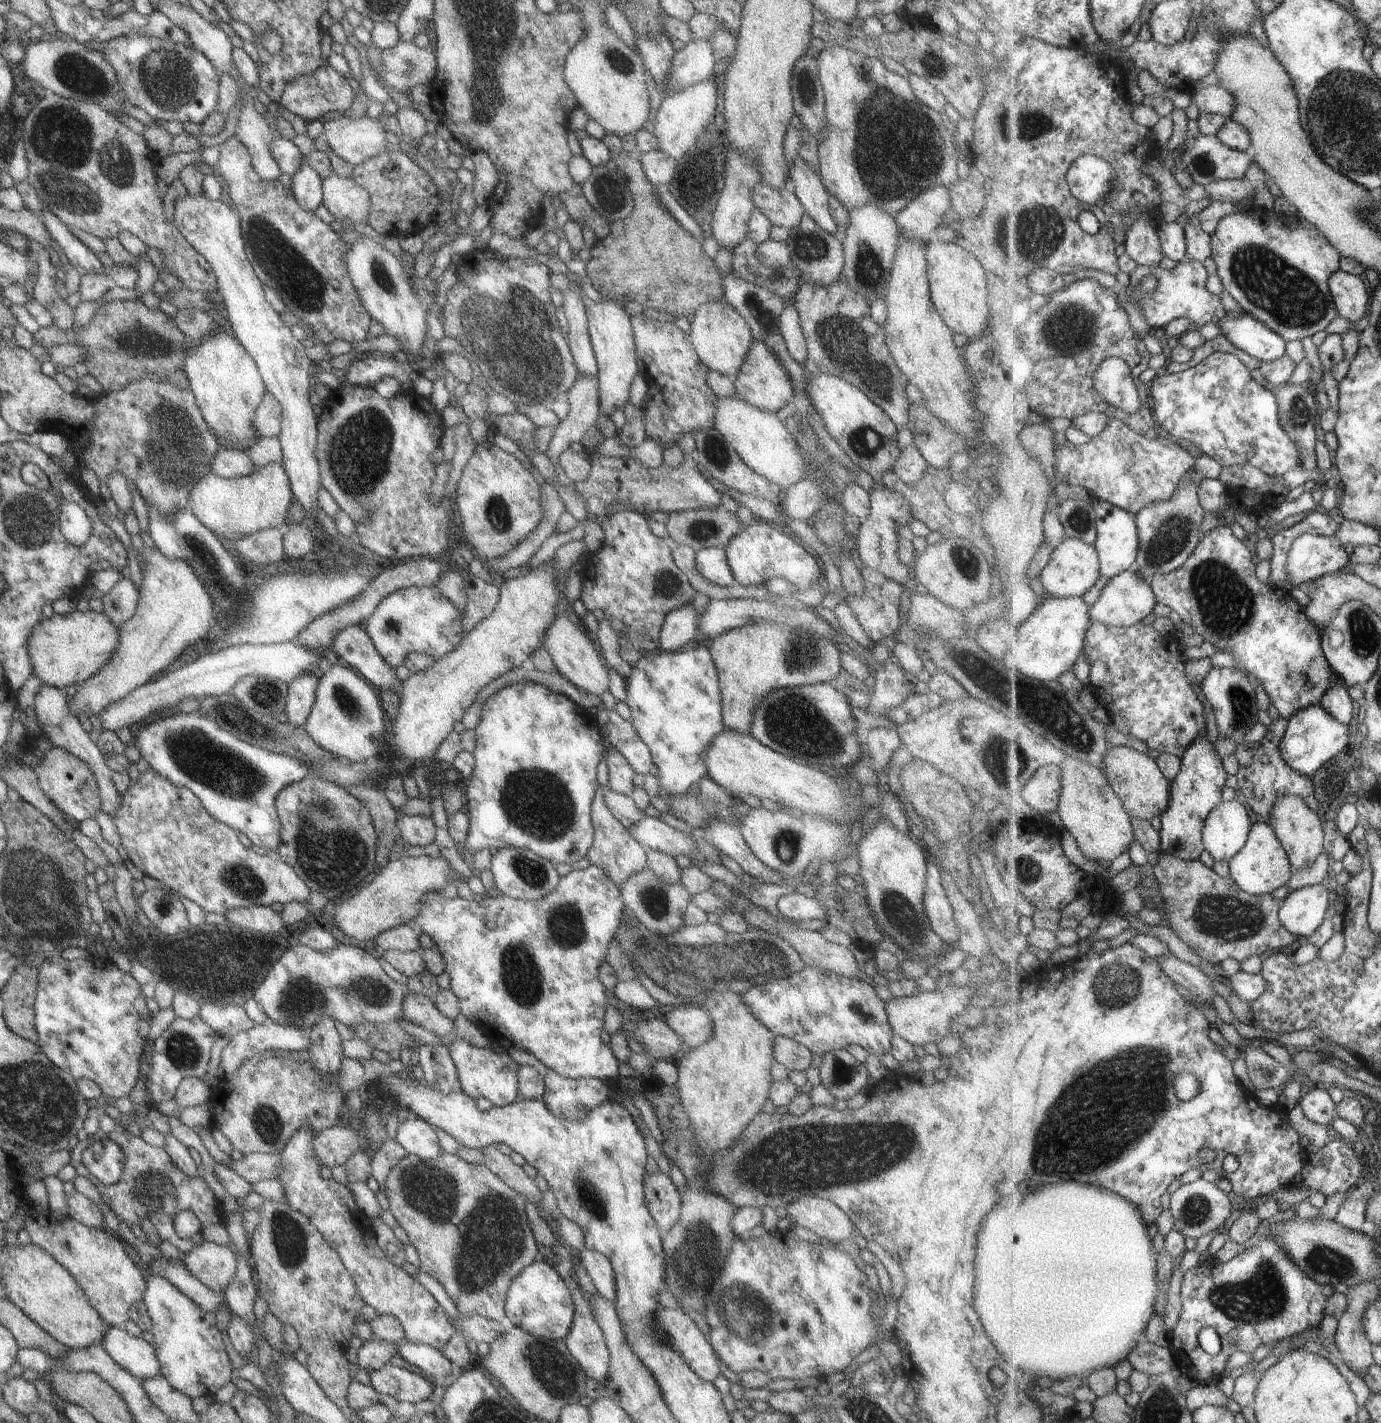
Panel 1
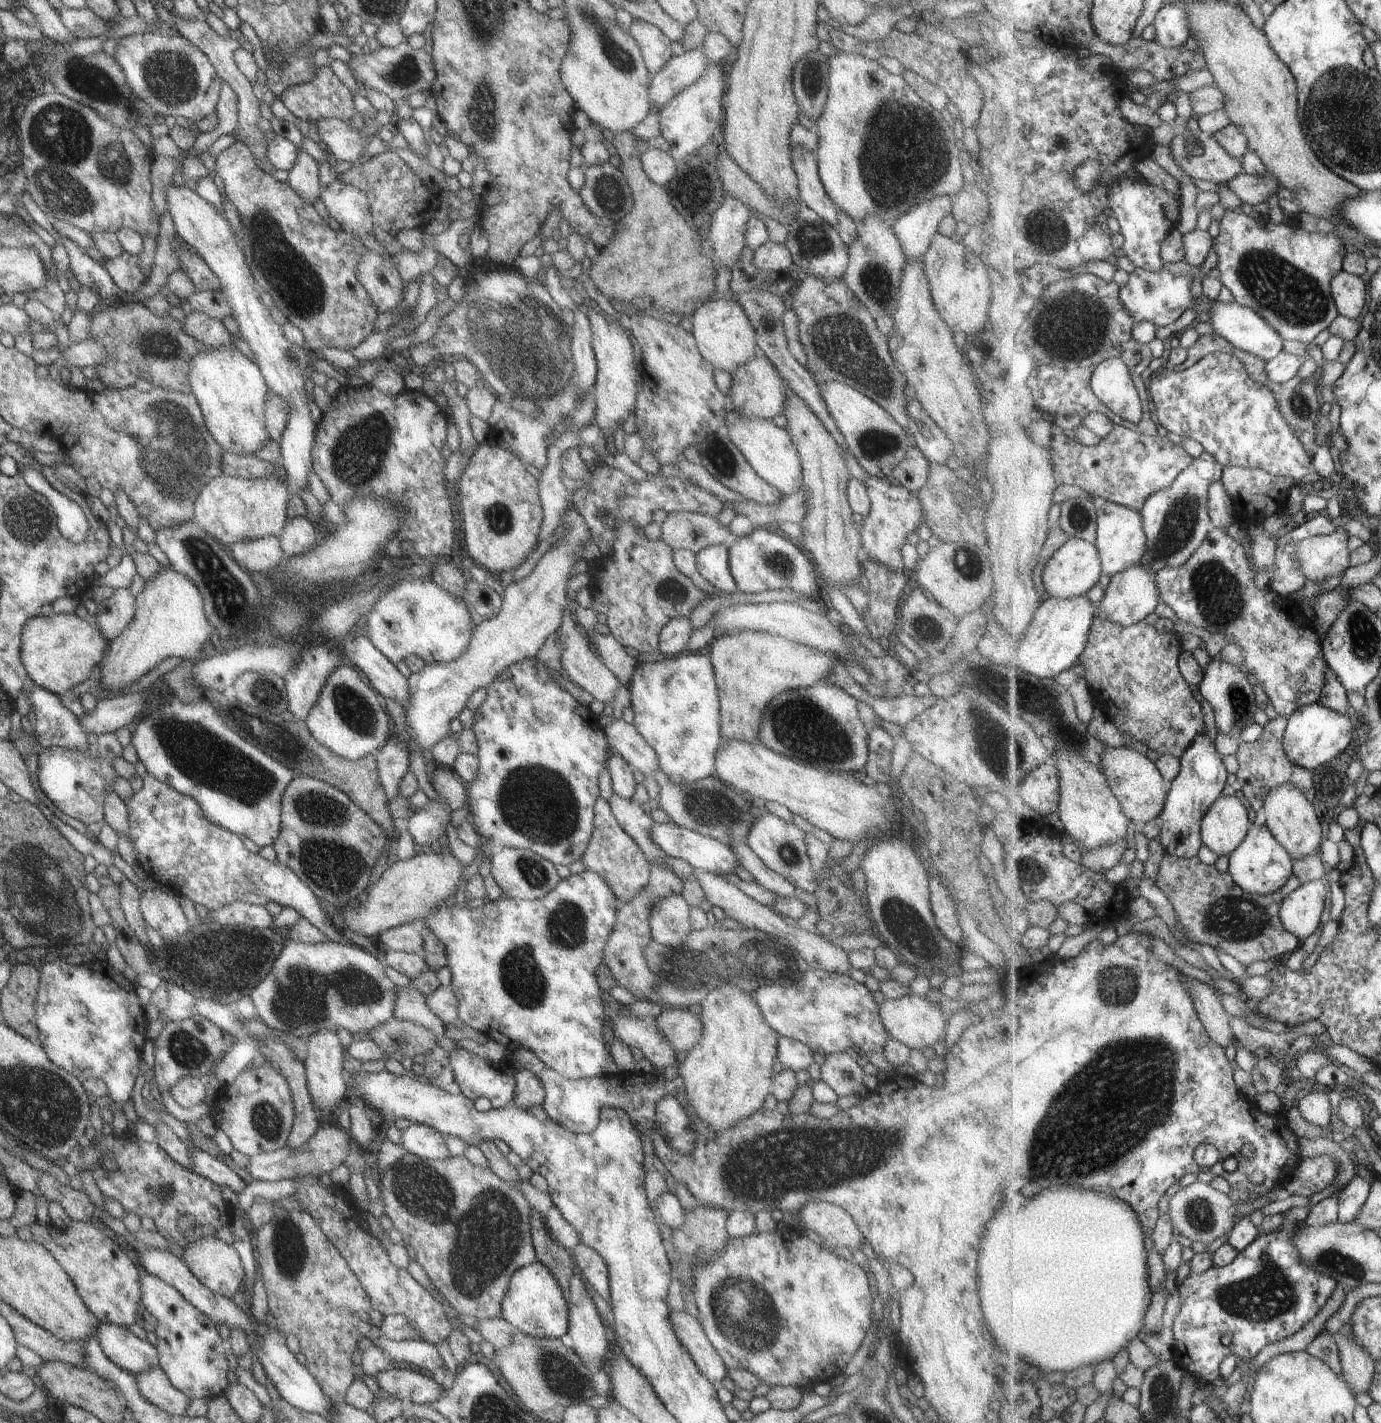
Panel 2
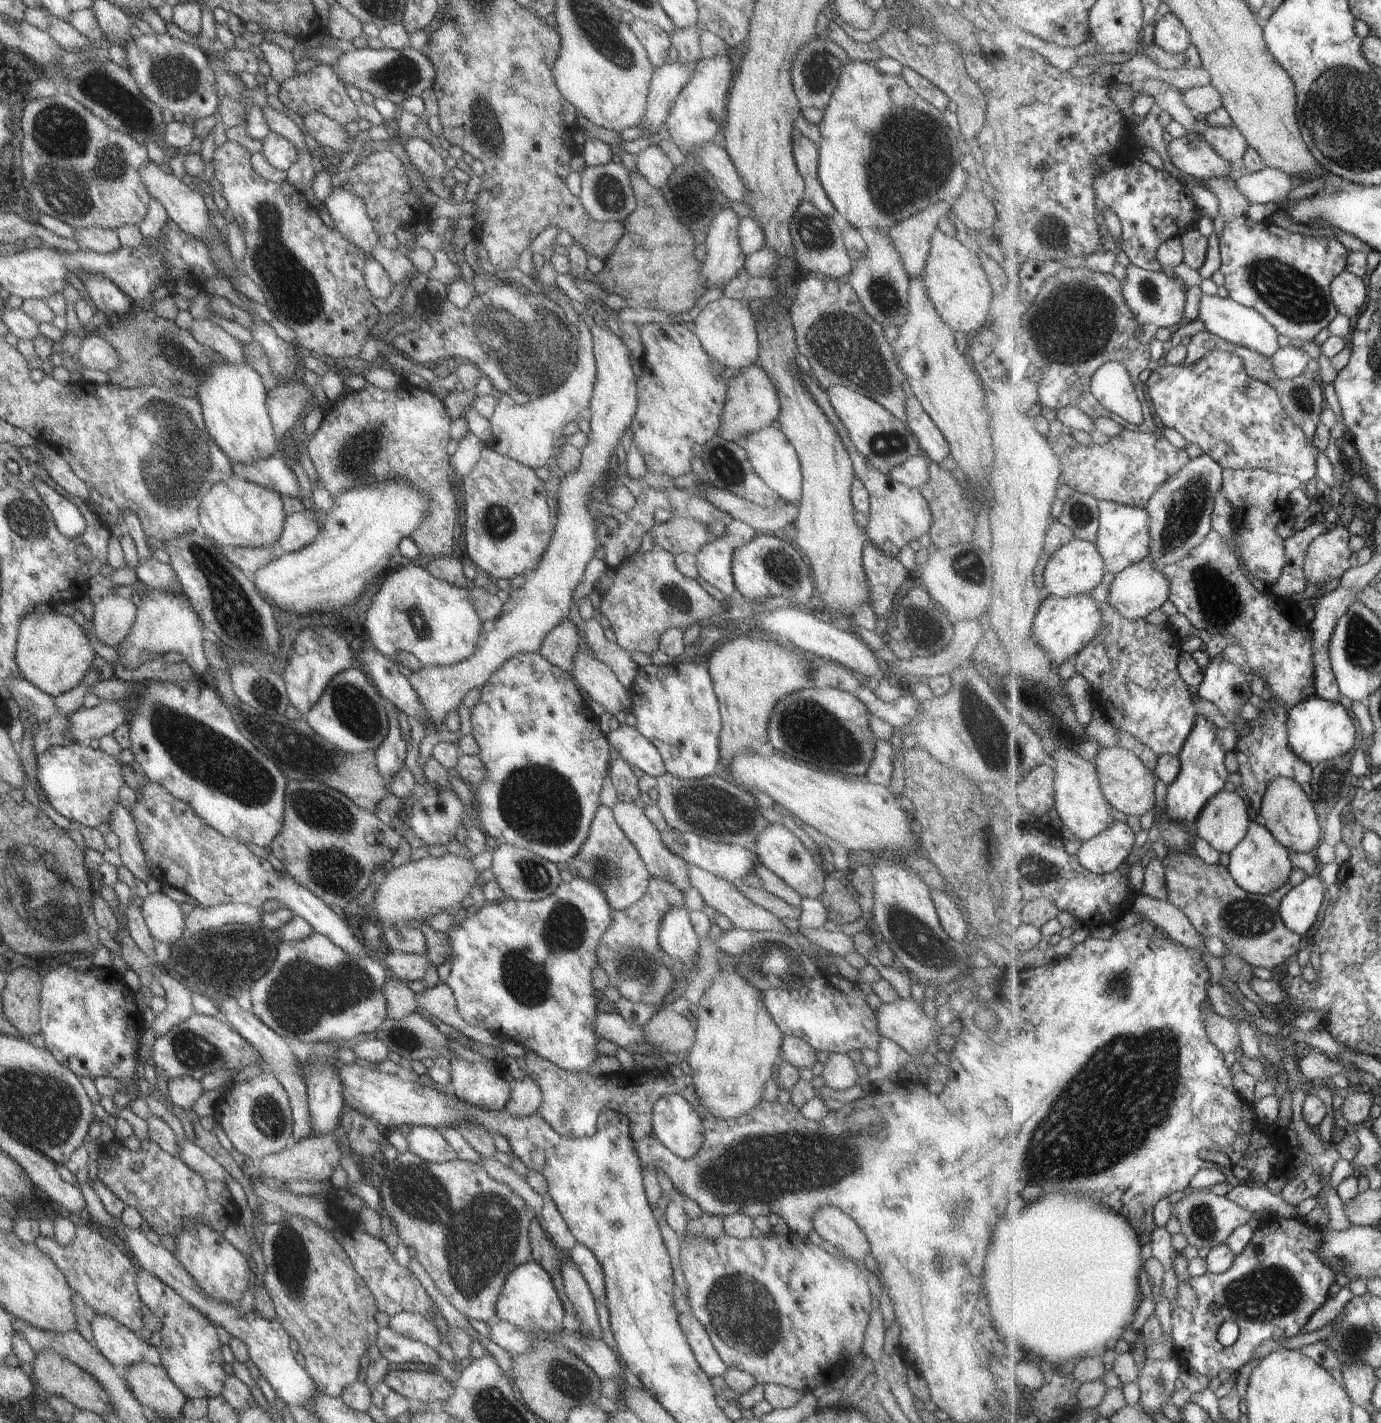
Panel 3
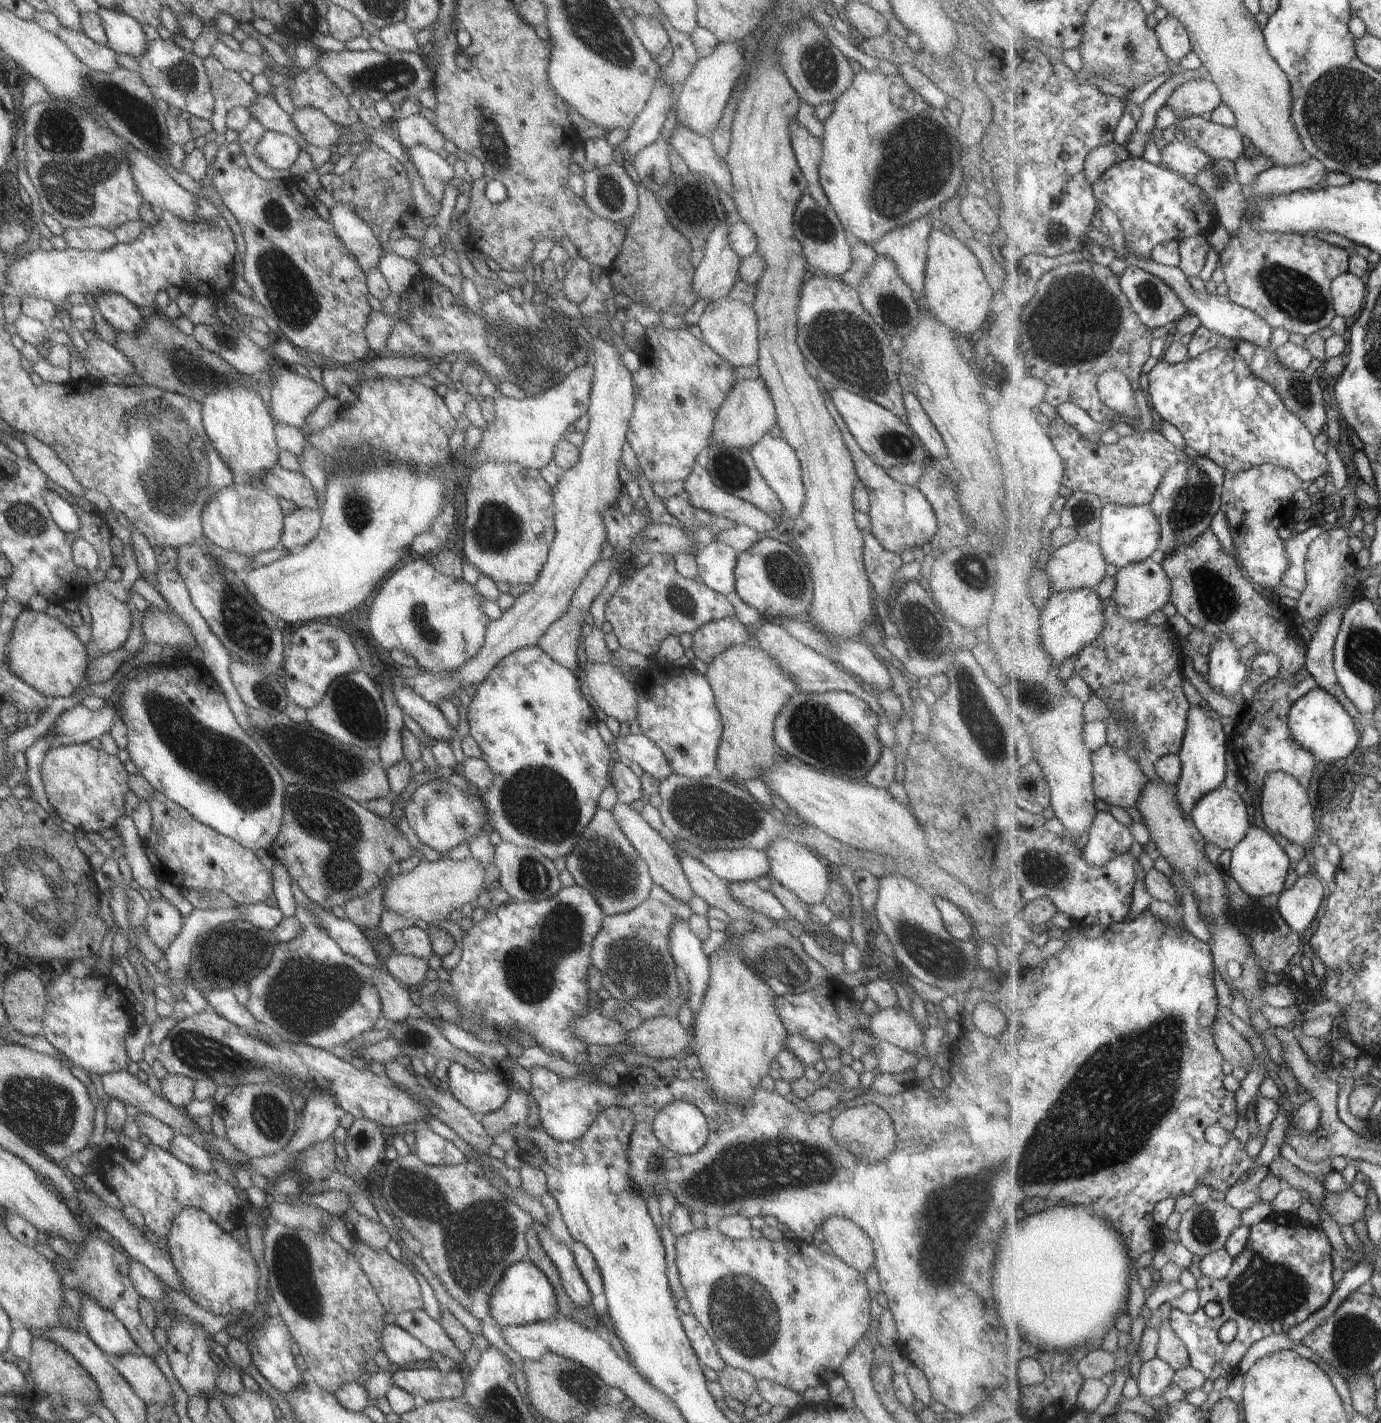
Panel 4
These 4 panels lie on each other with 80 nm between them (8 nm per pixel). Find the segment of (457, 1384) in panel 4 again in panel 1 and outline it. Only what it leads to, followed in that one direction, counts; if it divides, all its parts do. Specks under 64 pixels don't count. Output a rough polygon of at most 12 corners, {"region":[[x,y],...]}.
{"region":[[389,1363],[367,1370],[370,1386],[395,1401],[419,1403],[433,1386]]}

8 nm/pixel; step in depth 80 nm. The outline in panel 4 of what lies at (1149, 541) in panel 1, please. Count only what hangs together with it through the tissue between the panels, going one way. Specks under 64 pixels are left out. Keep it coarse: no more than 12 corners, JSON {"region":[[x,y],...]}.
{"region":[[1199,454],[1174,464],[1150,502],[1158,563],[1221,512],[1226,470]]}

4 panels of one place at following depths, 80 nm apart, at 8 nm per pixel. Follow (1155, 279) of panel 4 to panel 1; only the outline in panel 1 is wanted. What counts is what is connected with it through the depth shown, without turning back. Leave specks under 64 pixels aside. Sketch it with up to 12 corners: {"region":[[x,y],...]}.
{"region":[[1197,260],[1171,270],[1137,265],[1131,283],[1159,282],[1141,310],[1153,330],[1177,318],[1191,328],[1219,324],[1229,312],[1207,290]]}

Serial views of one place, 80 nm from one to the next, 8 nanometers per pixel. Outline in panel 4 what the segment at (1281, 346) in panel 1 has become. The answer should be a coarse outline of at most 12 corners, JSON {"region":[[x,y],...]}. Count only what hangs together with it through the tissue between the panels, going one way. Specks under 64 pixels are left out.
{"region":[[1137,256],[1124,262],[1165,281],[1203,326],[1277,350],[1274,328],[1229,296],[1195,290],[1179,267]]}

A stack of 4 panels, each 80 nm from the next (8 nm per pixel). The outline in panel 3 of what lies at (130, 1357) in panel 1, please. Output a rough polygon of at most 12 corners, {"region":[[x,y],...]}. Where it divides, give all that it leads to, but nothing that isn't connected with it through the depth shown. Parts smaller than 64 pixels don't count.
{"region":[[109,1316],[89,1322],[113,1366],[161,1365],[158,1348]]}

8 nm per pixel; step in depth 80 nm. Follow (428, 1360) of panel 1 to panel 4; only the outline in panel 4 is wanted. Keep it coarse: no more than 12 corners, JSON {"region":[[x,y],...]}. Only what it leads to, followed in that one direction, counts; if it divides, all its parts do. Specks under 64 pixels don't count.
{"region":[[395,1323],[383,1327],[380,1347],[399,1367],[428,1359],[424,1344]]}

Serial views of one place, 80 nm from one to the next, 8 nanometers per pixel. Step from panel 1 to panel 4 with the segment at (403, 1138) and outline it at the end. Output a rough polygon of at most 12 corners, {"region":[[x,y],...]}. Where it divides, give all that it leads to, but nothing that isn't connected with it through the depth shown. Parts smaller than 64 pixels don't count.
{"region":[[414,1123],[415,1156],[428,1165],[467,1161],[446,1139]]}

